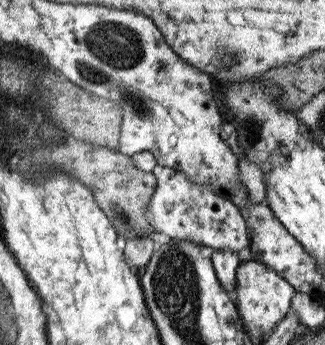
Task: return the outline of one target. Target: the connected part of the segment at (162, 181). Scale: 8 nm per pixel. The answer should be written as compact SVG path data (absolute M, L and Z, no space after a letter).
M156 165L151 173L156 177L156 188L150 197L146 221L158 231L178 240L192 240L213 251L232 250L238 253L248 247L248 227L235 204L222 192L196 184L185 173L164 165Z

